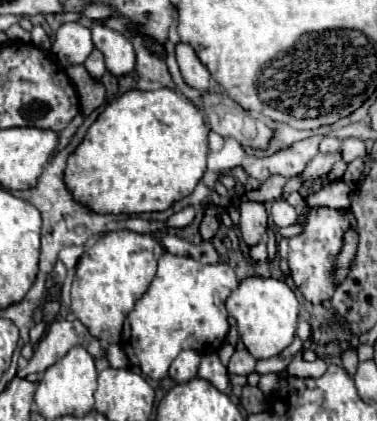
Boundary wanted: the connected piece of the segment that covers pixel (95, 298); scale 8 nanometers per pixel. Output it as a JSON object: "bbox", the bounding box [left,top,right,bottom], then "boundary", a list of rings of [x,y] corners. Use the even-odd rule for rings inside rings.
{"bbox":[71,230,167,344],"boundary":[[[123,230],[109,232],[81,256],[71,286],[71,312],[83,326],[87,326],[91,336],[109,344],[119,342],[127,314],[147,292],[157,272],[157,260],[165,252],[167,250],[163,248],[163,244],[151,234]]]}

